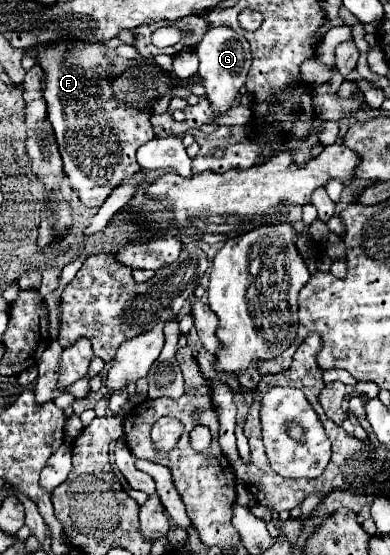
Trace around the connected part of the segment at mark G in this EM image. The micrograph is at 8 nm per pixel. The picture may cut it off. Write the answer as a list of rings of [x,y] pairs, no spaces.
[[[211,26],[195,50],[199,54],[199,76],[203,78],[207,100],[211,102],[215,112],[229,110],[235,94],[245,84],[247,70],[251,66],[249,42],[239,36],[231,26]]]

